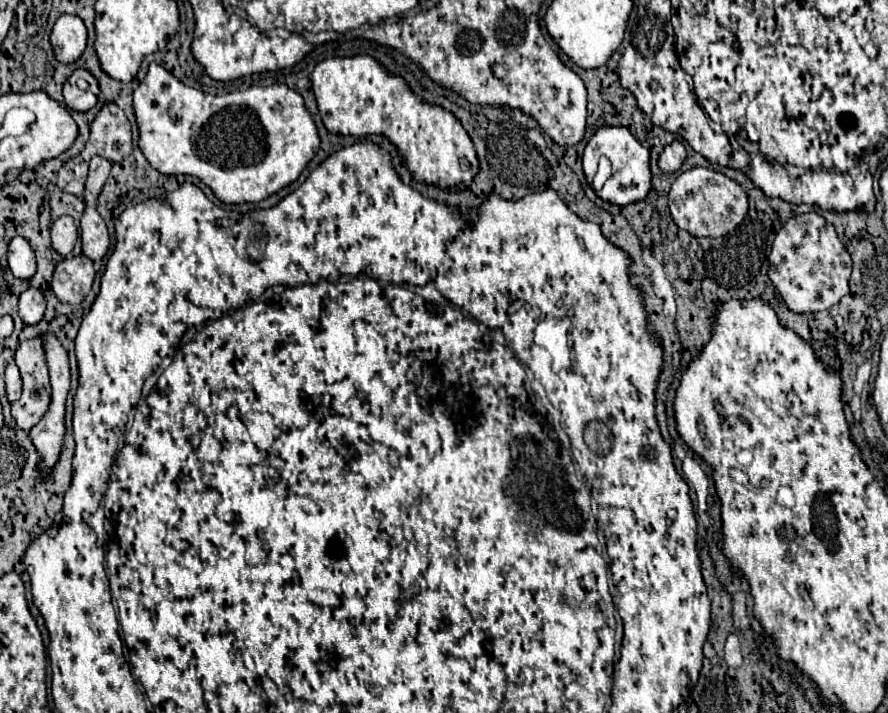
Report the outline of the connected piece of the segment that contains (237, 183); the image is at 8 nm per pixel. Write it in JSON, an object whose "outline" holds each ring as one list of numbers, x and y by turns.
{"outline":[[150,63,144,81,134,91,134,111,140,129,140,149,148,163,164,175,192,175,208,185,222,203,256,203,294,183,320,147,318,129,300,93,288,85,250,87,246,91,210,95,186,87,168,69]]}

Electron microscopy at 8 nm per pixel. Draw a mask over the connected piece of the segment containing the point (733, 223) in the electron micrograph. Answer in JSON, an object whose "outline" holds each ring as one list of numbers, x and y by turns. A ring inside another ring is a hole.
{"outline":[[694,167,690,171,684,171,672,183,668,195,668,207,674,223,680,229,692,233,694,237,722,237,730,233,734,227,738,227,746,217,748,197,744,189,726,175,704,167]]}

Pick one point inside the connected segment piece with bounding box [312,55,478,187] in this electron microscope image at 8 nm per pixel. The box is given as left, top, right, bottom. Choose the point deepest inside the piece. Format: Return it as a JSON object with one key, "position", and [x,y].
{"position":[357,96]}

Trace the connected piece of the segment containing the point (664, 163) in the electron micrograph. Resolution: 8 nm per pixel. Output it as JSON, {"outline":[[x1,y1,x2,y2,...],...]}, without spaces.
{"outline":[[674,141,662,151,658,165,666,173,674,173,674,171,678,171,682,167,684,161,686,161,686,149,684,149,684,145,680,141]]}

